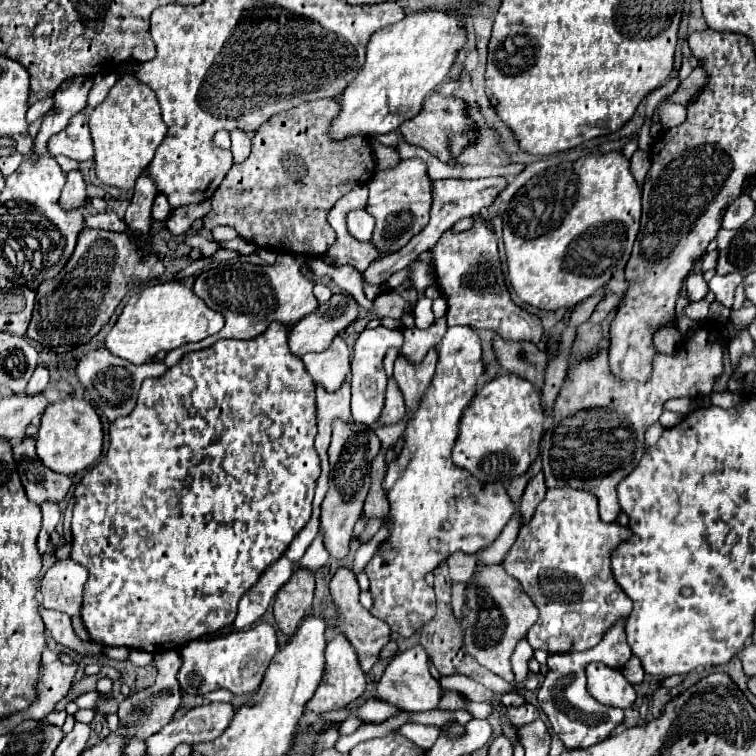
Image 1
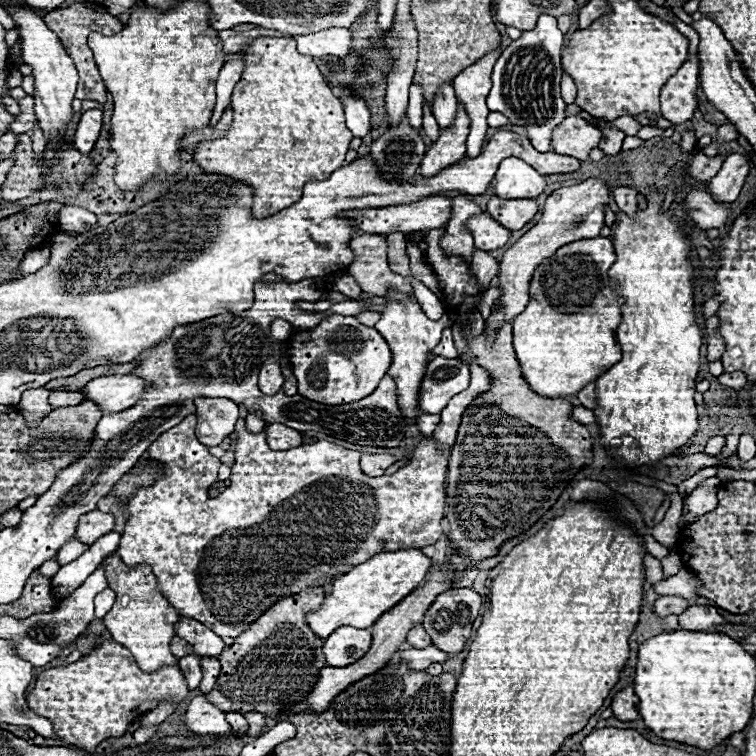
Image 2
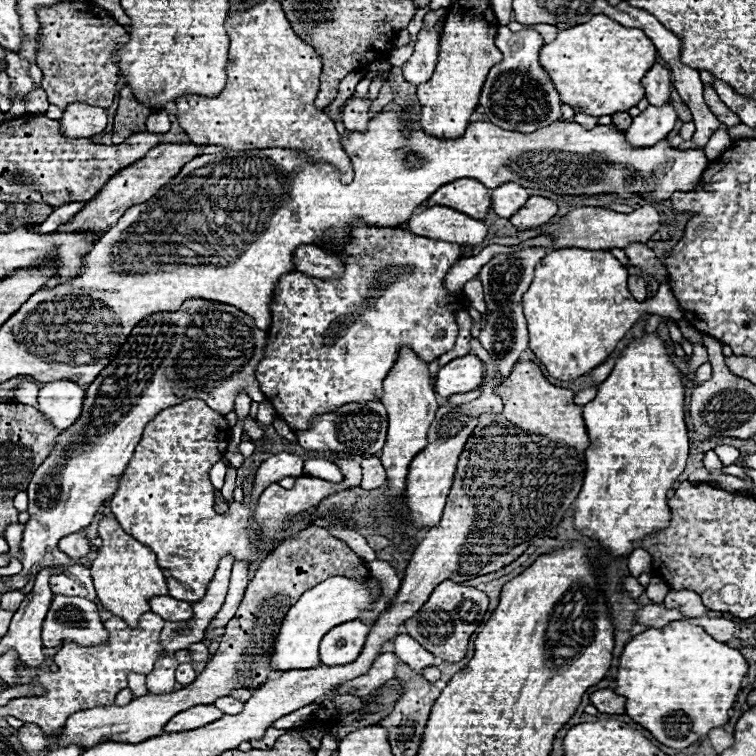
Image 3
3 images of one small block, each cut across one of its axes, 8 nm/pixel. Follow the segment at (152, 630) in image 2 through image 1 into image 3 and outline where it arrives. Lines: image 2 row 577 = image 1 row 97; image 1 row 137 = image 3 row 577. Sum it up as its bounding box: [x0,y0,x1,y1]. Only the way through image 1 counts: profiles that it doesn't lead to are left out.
[90,518,166,626]

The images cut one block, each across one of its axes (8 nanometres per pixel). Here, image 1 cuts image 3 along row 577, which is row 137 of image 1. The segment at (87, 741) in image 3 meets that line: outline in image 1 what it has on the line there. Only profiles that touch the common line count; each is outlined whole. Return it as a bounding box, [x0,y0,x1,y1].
[204,100,376,258]

